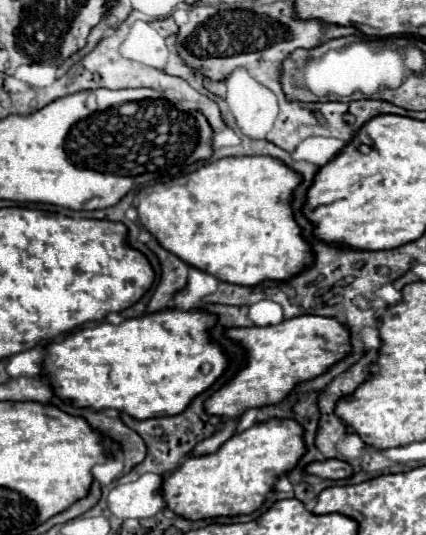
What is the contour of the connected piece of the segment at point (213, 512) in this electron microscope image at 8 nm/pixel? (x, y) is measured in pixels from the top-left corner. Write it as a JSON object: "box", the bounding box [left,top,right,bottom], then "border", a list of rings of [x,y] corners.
{"box":[162,419,304,519],"border":[[[268,419],[232,435],[216,453],[188,455],[186,461],[164,475],[162,497],[170,511],[184,519],[250,515],[264,503],[276,479],[288,473],[304,455],[302,427],[294,419]]]}

